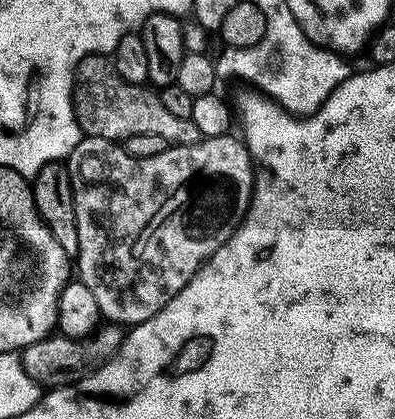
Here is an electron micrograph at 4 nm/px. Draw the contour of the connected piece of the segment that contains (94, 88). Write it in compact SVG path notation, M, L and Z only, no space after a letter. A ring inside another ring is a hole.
M104 55L84 57L76 65L72 78L72 106L76 112L76 122L80 132L86 137L123 143L130 135L158 135L162 139L166 139L169 146L193 145L202 140L198 127L191 119L177 119L175 115L170 115L170 111L166 111L159 92L155 88L149 87L147 84L126 83L126 79L122 79L122 75L118 75L115 64Z

